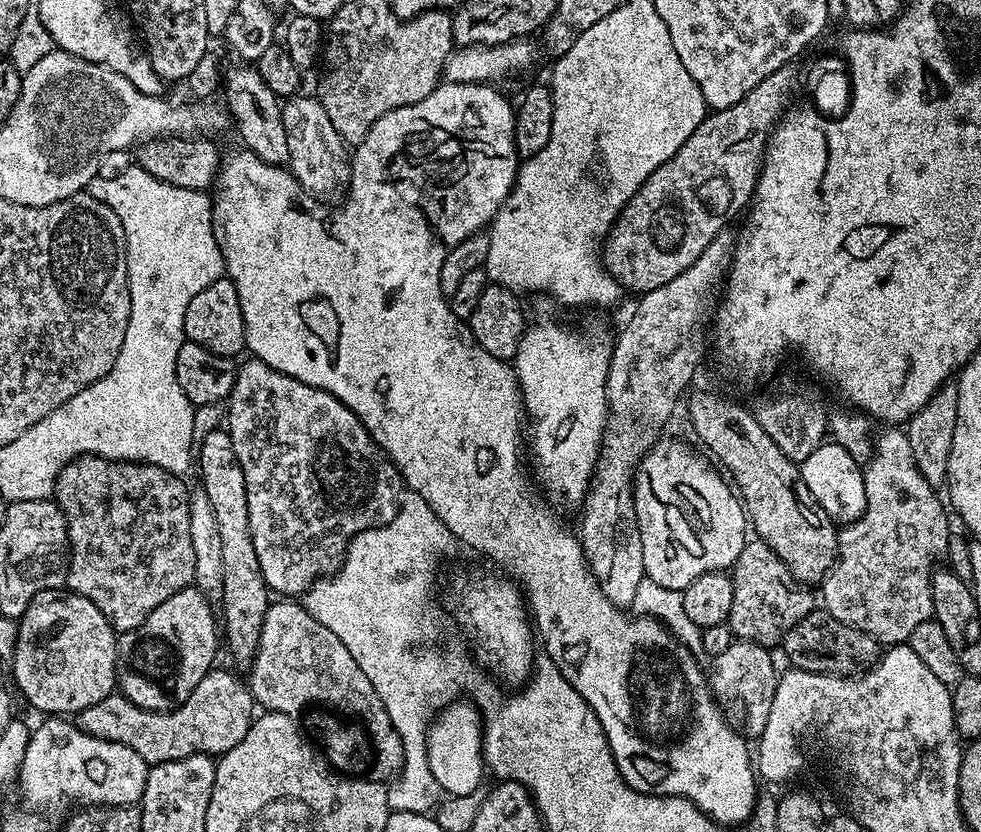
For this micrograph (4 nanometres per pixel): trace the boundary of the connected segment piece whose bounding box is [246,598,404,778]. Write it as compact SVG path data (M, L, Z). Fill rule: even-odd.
M288 598L277 601L277 604L276 601L269 603L256 657L246 672L253 701L270 712L300 714L305 711L304 704L308 704L327 706L355 718L371 739L374 766L376 762L376 768L381 772L379 775L395 777L404 764L402 738L398 730L394 730L394 722L390 722L390 714L386 714L386 706L382 706L382 698L378 698L378 690L374 690L370 678L362 674L350 650L346 650L339 638L318 622L318 618L311 616L303 603Z

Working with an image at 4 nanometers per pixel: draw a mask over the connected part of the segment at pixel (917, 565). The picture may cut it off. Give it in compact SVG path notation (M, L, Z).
M896 426L885 427L883 431L880 437L875 437L873 454L862 468L866 510L853 524L845 524L839 529L836 561L822 581L822 608L838 618L838 622L870 634L881 645L895 646L908 641L914 626L933 619L932 573L937 563L936 555L948 551L950 529L948 516L944 513L945 501L940 501L936 497L937 489L922 478L910 450L907 431Z

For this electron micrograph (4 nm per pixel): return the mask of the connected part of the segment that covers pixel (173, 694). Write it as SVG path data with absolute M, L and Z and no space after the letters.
M189 586L178 590L162 606L158 606L142 622L140 628L132 632L125 632L118 640L118 657L116 659L116 671L118 673L118 688L127 700L142 706L151 712L171 712L202 682L207 672L213 671L216 660L216 636L218 640L218 616L212 613L213 601L209 600L199 588Z

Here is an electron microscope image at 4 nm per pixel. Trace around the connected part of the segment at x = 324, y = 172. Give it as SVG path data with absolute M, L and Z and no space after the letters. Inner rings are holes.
M312 94L289 96L283 101L280 113L286 126L286 142L290 146L288 164L301 189L317 198L328 198L324 196L339 188L341 191L350 175L350 148L338 130L334 130L334 122L330 122L330 114L326 114L319 99Z

